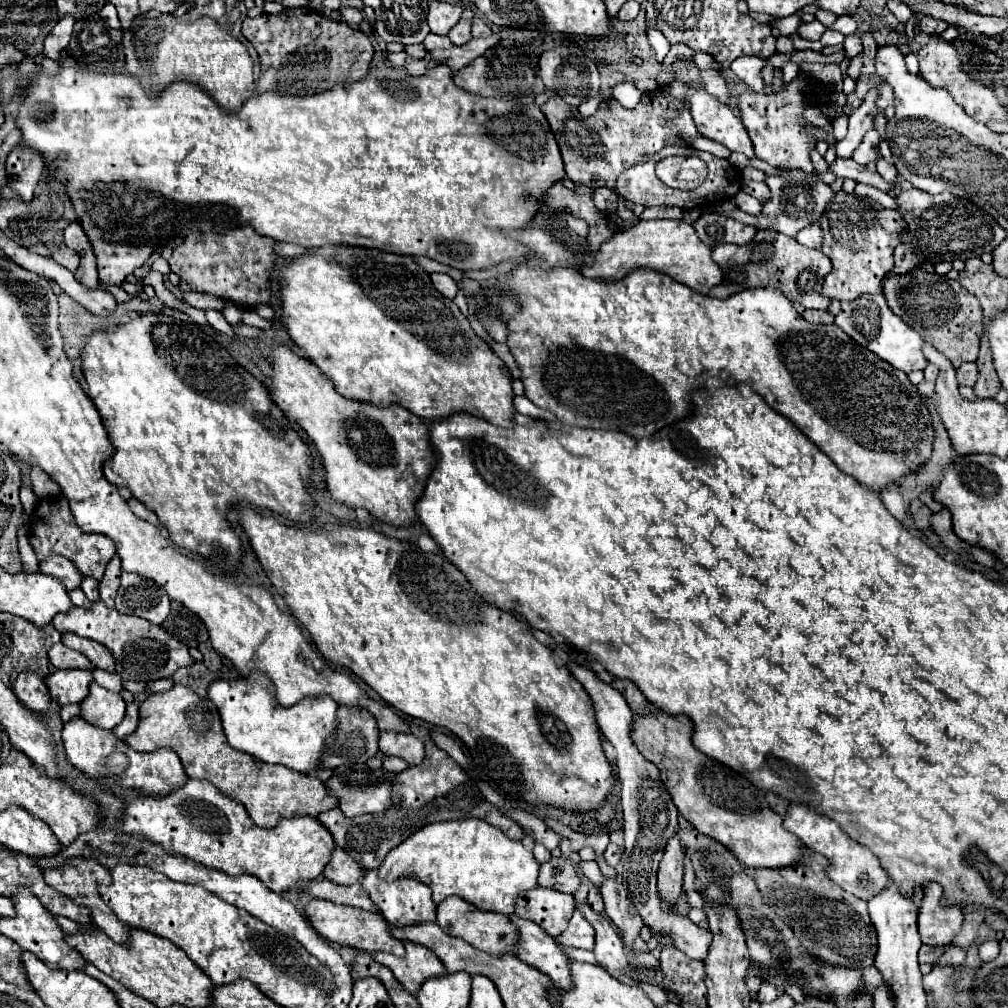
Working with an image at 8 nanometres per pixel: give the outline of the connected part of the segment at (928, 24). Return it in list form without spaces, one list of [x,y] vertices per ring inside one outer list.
[[[922,17],[918,29],[922,29],[924,33],[930,33],[930,35],[940,35],[940,33],[946,31],[946,23],[938,21],[934,17]]]

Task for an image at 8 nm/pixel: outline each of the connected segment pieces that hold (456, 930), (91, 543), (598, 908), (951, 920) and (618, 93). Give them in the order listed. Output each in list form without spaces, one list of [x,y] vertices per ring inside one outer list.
[[[448,897],[442,903],[438,903],[436,907],[438,919],[436,923],[452,937],[460,937],[464,941],[468,941],[470,945],[478,947],[480,951],[498,955],[498,953],[514,953],[514,945],[518,941],[518,933],[514,931],[514,925],[508,921],[506,915],[498,915],[498,913],[488,913],[488,911],[480,911],[476,909],[472,903],[460,899],[460,897]]]
[[[56,495],[56,497],[44,497],[38,501],[32,517],[30,517],[30,525],[32,525],[32,533],[30,533],[30,545],[34,547],[38,561],[50,557],[50,555],[62,555],[66,559],[70,559],[78,571],[84,577],[92,577],[92,579],[102,579],[104,569],[108,565],[108,561],[114,557],[116,547],[114,541],[110,541],[106,535],[98,535],[98,533],[84,533],[76,523],[74,517],[70,515],[68,509],[68,501],[64,495]]]
[[[590,887],[588,891],[588,905],[596,911],[596,913],[604,913],[604,903],[602,903],[602,895],[596,887]]]
[[[930,883],[924,889],[922,907],[918,915],[918,929],[924,945],[950,945],[952,937],[962,925],[960,905],[942,905],[944,889],[938,883]]]
[[[630,81],[618,83],[618,85],[614,87],[614,93],[612,93],[612,97],[614,97],[622,107],[626,107],[626,109],[634,109],[634,107],[640,103],[642,95],[644,95],[644,93],[638,91],[638,89],[634,87],[634,83],[630,83]]]

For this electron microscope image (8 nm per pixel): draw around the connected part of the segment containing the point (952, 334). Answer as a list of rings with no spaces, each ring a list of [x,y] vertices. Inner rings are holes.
[[[914,269],[902,277],[890,273],[882,287],[888,307],[904,323],[916,329],[926,343],[934,345],[934,349],[948,357],[954,367],[960,367],[964,361],[976,361],[982,333],[982,309],[978,299],[968,293],[960,281],[952,281],[946,275],[928,273],[924,269]]]

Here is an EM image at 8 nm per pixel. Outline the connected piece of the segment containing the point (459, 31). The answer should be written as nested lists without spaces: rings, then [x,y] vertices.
[[[466,7],[464,13],[462,13],[462,17],[460,17],[460,21],[448,33],[448,37],[450,37],[450,41],[454,45],[464,45],[466,41],[470,41],[470,37],[472,37],[472,33],[470,33],[472,19],[474,19],[474,11],[470,7]]]

